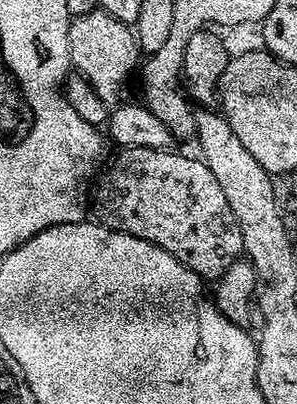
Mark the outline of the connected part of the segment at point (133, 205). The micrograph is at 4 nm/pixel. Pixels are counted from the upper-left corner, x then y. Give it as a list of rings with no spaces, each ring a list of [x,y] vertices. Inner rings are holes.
[[[122,148],[118,152],[119,156],[111,164],[106,164],[107,172],[105,167],[98,176],[89,199],[89,211],[99,226],[120,231],[122,235],[141,237],[141,241],[149,241],[165,249],[165,253],[173,253],[173,257],[177,257],[181,265],[193,269],[193,273],[197,273],[200,279],[218,281],[243,251],[241,225],[237,225],[237,217],[233,217],[229,201],[225,201],[225,193],[221,190],[217,177],[209,173],[203,160],[194,154],[182,155],[175,150]]]

